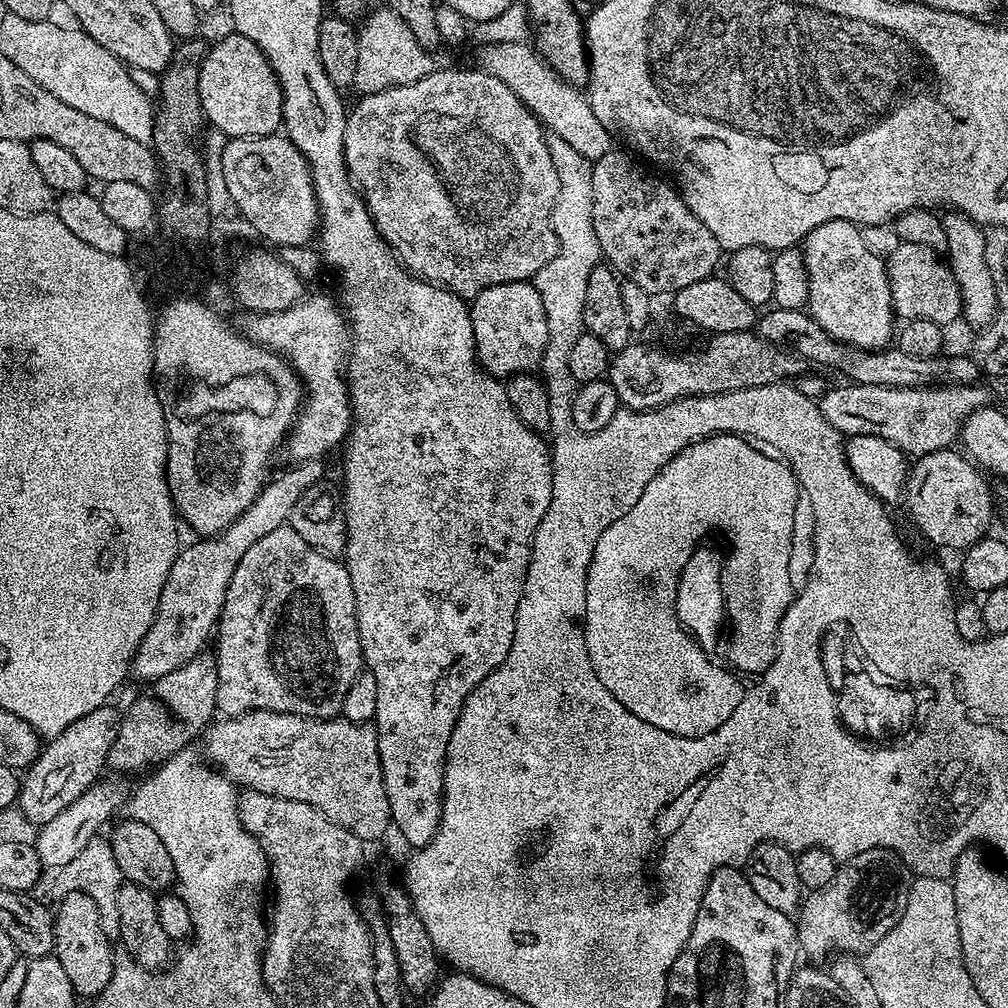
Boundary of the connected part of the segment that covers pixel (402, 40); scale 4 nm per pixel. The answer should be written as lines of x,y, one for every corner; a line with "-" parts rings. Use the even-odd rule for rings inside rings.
377,8
377,12
369,11
363,17
358,28
358,70
354,74
354,88
360,94
413,84
434,71
433,53
414,38
410,26
406,26
406,22
402,22
400,15
392,9

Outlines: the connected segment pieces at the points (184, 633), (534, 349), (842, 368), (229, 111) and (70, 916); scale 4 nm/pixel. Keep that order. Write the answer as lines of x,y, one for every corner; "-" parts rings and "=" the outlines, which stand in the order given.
320,460
293,463
289,472
281,476
273,475
265,483
258,498
246,510
242,510
240,517
230,527
217,536
197,539
197,544
189,548
188,545
181,547
174,566
170,566
166,586
162,586
154,622
150,630
146,630
146,638
142,638
132,659
130,672
133,677
137,676
143,682
157,680
170,674
170,670
178,670
178,666
186,666
190,658
205,649
207,644
204,643
213,639
219,625
226,590
230,586
230,578
234,578
234,570
238,570
238,562
242,562
242,554
246,554
246,550
250,550
258,538
266,538
266,534
285,527
289,514
303,501
300,499
304,491
323,478
322,465
=
535,283
492,284
477,296
471,297
472,329
476,343
476,359
480,367
497,378
516,376
519,372
532,372
539,369
540,359
546,350
548,331
546,330
546,310
542,310
542,298
=
769,307
768,312
759,317
758,334
772,344
777,344
779,348
794,350
797,356
804,357
811,365
821,364
824,368
837,368
842,375
854,384
873,384
874,386
898,386
899,388
918,388
921,386
931,385
933,382
951,382
953,384
975,384
978,380
978,369
975,359
971,355
952,356
949,360
945,358
933,358
923,360
922,358
914,358
910,354
906,354
899,346
889,346
879,350
865,350
855,348
849,344
842,344
835,340
830,334
826,334
826,330
822,330
822,326
818,326
818,322
813,316
809,316
807,311
799,308
777,308
=
235,30
229,33
209,47
200,67
198,94
204,119
228,138
279,133
284,118
284,95
276,82
276,74
253,40
=
71,891
70,894
59,899
59,906
55,907
53,920
55,922
55,946
53,953
56,960
62,963
62,968
66,976
70,979
71,985
79,997
93,999
106,988
106,983
110,982
115,968
115,955
112,956
111,939
102,930
101,916
98,914
97,903
89,895
82,894
81,891

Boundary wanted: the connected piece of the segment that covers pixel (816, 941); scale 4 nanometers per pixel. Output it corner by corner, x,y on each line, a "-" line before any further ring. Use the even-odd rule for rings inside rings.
888,848
859,852
843,861
830,886
822,886
822,890
803,897
795,921
799,951
803,955
805,952
812,962
820,962
827,952
867,954
902,918
913,879
902,858

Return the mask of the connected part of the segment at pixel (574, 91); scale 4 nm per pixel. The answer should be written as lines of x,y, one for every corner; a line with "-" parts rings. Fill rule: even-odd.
494,42
480,44
477,49
475,67
506,82
506,86
518,94
520,101
551,135
574,146
574,150
578,150
578,154
585,156
589,162
602,158
602,154
613,147
614,137
606,130
606,126
602,126
602,122
598,122
587,95
577,85
562,79
531,43

